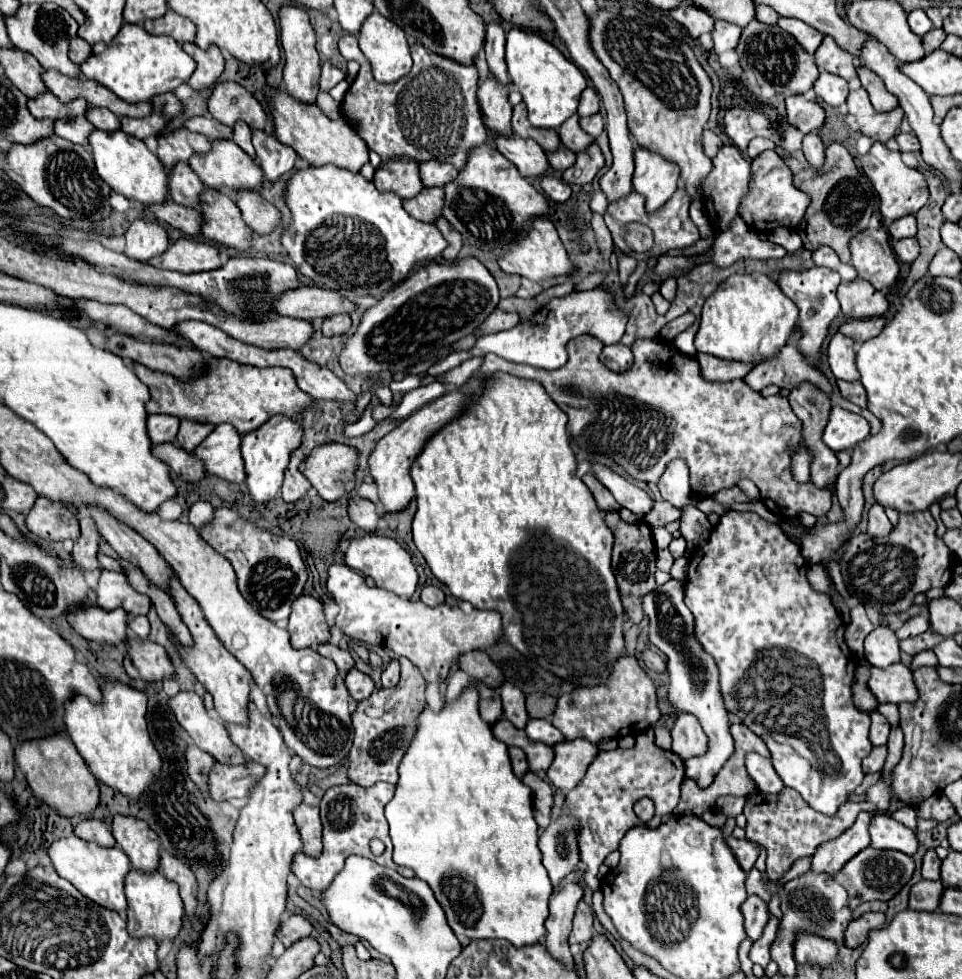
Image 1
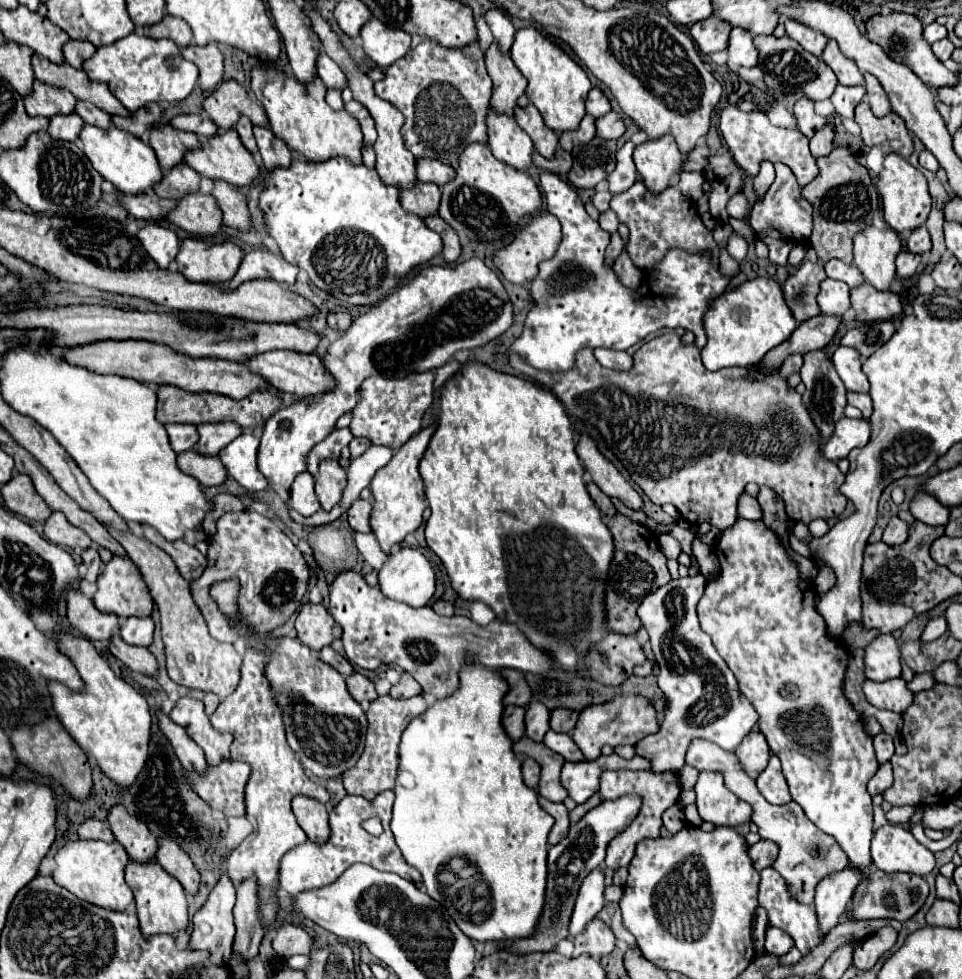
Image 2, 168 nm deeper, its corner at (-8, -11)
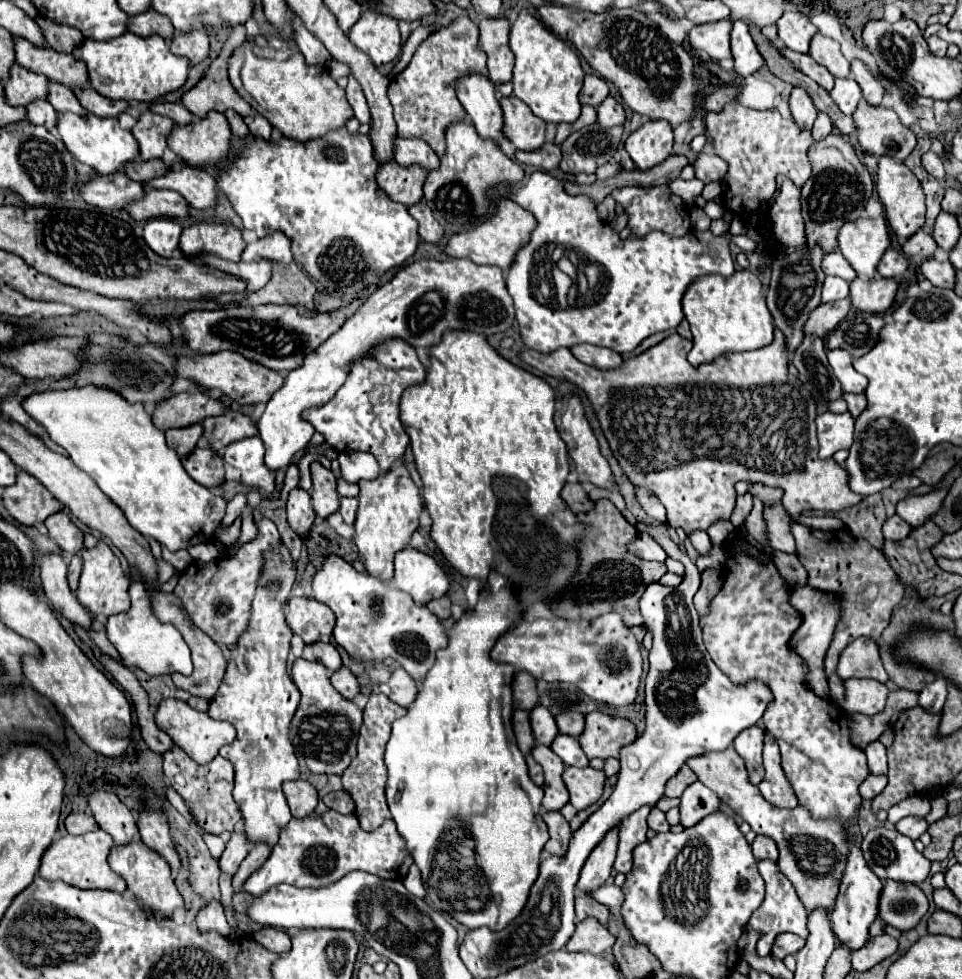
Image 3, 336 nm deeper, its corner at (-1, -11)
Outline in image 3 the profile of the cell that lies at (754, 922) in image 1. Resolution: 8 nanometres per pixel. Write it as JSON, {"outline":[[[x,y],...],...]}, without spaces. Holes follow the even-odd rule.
{"outline":[[[778,934],[778,938],[774,940],[774,946],[772,946],[772,956],[776,958],[784,958],[788,954],[796,954],[802,946],[804,946],[804,938],[798,938],[794,934]]]}

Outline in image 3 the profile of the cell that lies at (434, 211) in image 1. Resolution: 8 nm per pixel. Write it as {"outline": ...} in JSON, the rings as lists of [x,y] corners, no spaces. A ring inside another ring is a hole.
{"outline":[[[388,162],[378,168],[376,174],[378,186],[388,194],[390,200],[400,202],[404,206],[418,204],[422,200],[422,188],[426,182],[426,170],[420,166],[398,166],[396,162]]]}

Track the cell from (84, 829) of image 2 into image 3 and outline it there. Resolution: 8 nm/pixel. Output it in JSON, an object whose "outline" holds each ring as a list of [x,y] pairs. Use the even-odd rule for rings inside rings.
{"outline":[[[70,814],[64,822],[66,822],[68,834],[86,834],[86,832],[98,830],[96,820],[88,814]]]}

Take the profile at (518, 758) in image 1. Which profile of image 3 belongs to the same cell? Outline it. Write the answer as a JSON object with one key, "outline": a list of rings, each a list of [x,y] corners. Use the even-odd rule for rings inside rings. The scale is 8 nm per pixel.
{"outline":[[[528,754],[526,756],[526,764],[528,764],[528,774],[530,774],[530,778],[532,778],[532,782],[534,784],[538,784],[538,786],[542,786],[544,784],[544,776],[542,776],[542,766]]]}

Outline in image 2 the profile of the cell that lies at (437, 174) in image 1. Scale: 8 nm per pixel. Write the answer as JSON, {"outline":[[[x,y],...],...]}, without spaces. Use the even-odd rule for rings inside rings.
{"outline":[[[435,158],[417,160],[417,180],[421,182],[433,182],[437,186],[443,186],[445,182],[449,182],[449,178],[453,178],[453,174],[455,170],[443,164],[441,160],[435,160]]]}

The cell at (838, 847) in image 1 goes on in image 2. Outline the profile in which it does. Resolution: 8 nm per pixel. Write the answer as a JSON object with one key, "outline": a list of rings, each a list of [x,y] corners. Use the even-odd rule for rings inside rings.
{"outline":[[[845,868],[841,874],[831,874],[817,884],[815,912],[821,936],[827,936],[829,930],[839,924],[839,918],[847,910],[847,904],[851,902],[859,880],[861,876],[857,870]]]}

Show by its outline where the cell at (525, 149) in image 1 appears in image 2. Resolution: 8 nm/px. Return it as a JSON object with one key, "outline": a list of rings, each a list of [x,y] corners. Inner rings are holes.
{"outline":[[[489,108],[487,136],[487,144],[497,160],[507,162],[517,170],[527,170],[531,166],[533,144],[529,142],[529,136],[521,130],[521,126],[517,126],[513,116],[499,114]]]}

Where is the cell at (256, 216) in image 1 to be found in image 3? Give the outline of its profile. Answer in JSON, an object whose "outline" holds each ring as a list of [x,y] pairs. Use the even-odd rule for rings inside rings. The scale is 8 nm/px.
{"outline":[[[184,166],[180,172],[170,170],[166,176],[154,178],[152,186],[180,192],[188,204],[198,210],[210,210],[218,202],[218,188],[214,186],[214,178],[194,166]]]}

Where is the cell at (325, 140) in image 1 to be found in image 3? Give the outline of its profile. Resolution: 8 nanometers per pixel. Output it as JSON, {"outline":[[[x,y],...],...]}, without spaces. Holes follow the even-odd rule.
{"outline":[[[288,40],[282,44],[280,50],[274,50],[272,46],[256,46],[256,52],[264,52],[262,56],[250,52],[254,50],[254,46],[256,44],[250,42],[246,46],[240,46],[232,54],[230,68],[228,68],[230,82],[236,88],[236,92],[258,114],[262,114],[266,120],[272,122],[274,128],[282,132],[282,136],[298,138],[298,142],[308,142],[310,138],[322,138],[322,134],[328,134],[330,130],[344,128],[346,122],[354,118],[354,112],[350,104],[346,102],[344,90],[338,88],[338,84],[330,78],[328,68],[306,66],[296,42]],[[286,64],[288,64],[288,70],[286,70]],[[240,72],[242,72],[242,80],[240,80]]]}

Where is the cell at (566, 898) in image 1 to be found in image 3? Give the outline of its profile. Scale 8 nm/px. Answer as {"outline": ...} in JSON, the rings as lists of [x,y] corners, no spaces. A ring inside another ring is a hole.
{"outline":[[[610,830],[602,844],[598,844],[598,848],[588,856],[582,872],[580,872],[580,880],[578,880],[578,892],[584,896],[590,896],[592,890],[600,888],[612,870],[612,862],[616,858],[616,846],[618,846],[618,830]]]}

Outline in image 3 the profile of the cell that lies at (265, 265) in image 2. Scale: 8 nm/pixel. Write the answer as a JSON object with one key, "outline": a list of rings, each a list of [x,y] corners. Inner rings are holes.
{"outline":[[[272,234],[268,238],[256,240],[246,246],[242,252],[244,262],[258,262],[258,260],[270,260],[274,264],[290,264],[292,252],[290,252],[290,240],[284,234]]]}

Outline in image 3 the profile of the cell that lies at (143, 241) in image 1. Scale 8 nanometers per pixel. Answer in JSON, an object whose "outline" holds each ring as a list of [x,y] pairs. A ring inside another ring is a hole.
{"outline":[[[154,218],[148,220],[144,226],[144,240],[146,244],[162,258],[170,258],[172,252],[178,248],[180,238],[180,224],[166,218]]]}

